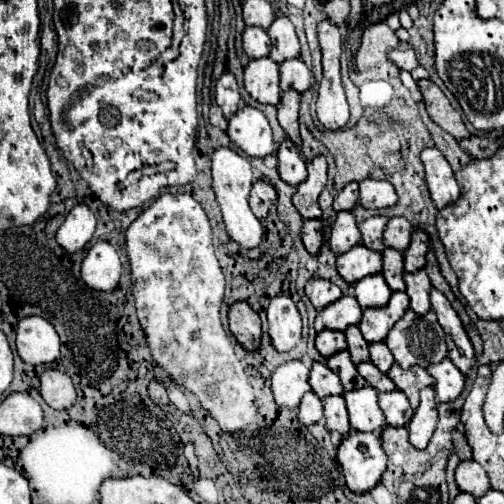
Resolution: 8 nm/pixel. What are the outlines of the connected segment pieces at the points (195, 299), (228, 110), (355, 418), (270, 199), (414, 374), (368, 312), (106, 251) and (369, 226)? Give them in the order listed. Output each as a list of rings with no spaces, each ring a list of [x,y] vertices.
[[[162,194],[156,198],[156,202],[152,206],[148,206],[126,230],[126,250],[128,250],[128,258],[130,258],[131,277],[134,286],[132,286],[132,294],[134,294],[134,300],[136,300],[136,310],[138,310],[138,320],[146,332],[146,342],[152,350],[152,358],[156,360],[158,366],[162,366],[170,378],[174,382],[178,382],[180,386],[186,386],[192,394],[198,396],[200,404],[218,420],[218,424],[232,432],[232,434],[240,434],[240,430],[250,424],[254,418],[256,418],[256,406],[254,406],[254,390],[242,370],[242,364],[238,362],[236,354],[234,354],[234,348],[230,344],[230,336],[224,332],[222,328],[222,322],[220,322],[220,304],[222,304],[222,294],[224,294],[224,274],[216,262],[216,256],[214,256],[214,246],[212,246],[212,232],[210,232],[210,224],[208,224],[208,218],[202,210],[202,206],[190,196],[190,194]]]
[[[224,72],[216,82],[216,104],[222,108],[224,116],[230,118],[240,106],[240,92],[234,74]]]
[[[364,386],[354,392],[344,392],[344,400],[354,430],[380,432],[386,426],[386,418],[378,406],[378,392],[374,388]]]
[[[264,178],[256,180],[250,192],[250,208],[254,212],[256,218],[266,218],[270,206],[276,202],[276,190],[270,182],[266,182]]]
[[[394,364],[388,370],[388,378],[396,384],[396,388],[400,392],[406,394],[406,398],[410,400],[410,406],[416,410],[420,404],[420,390],[424,386],[434,386],[434,378],[426,372],[426,368],[422,366],[412,366],[408,370],[402,370],[398,364]]]
[[[394,292],[386,306],[382,306],[382,308],[366,308],[364,316],[362,316],[360,324],[358,324],[364,340],[368,344],[382,342],[386,338],[386,334],[390,332],[390,328],[408,310],[408,302],[410,300],[408,300],[406,292]]]
[[[96,242],[84,262],[82,262],[82,280],[94,290],[114,290],[122,274],[122,262],[116,248],[110,242]]]
[[[372,216],[368,220],[364,220],[362,224],[358,224],[360,234],[362,234],[362,244],[370,250],[382,252],[384,244],[382,244],[382,232],[386,228],[388,218],[386,216]]]

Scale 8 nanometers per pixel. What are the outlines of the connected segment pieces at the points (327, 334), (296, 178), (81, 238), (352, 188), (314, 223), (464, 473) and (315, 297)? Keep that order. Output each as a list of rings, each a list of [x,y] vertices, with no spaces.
[[[322,330],[322,332],[316,336],[316,350],[318,350],[324,358],[330,358],[330,356],[334,356],[336,352],[346,350],[346,338],[344,338],[342,332]]]
[[[286,138],[280,144],[276,156],[278,156],[280,178],[290,186],[298,186],[306,178],[306,162],[304,162],[300,150],[292,144],[290,138]]]
[[[80,202],[70,210],[56,238],[66,252],[78,252],[90,242],[94,230],[96,230],[96,216],[84,202]]]
[[[352,182],[348,186],[344,186],[344,190],[338,194],[338,198],[334,200],[334,210],[342,212],[342,210],[352,210],[358,202],[358,184]]]
[[[304,220],[302,226],[302,242],[304,248],[314,256],[322,244],[322,222],[320,220]]]
[[[474,460],[458,464],[458,468],[456,468],[456,484],[458,484],[460,492],[468,492],[474,498],[480,498],[490,488],[488,474],[484,474],[484,468]]]
[[[310,280],[306,284],[306,296],[312,302],[312,306],[316,308],[316,312],[320,312],[328,304],[336,302],[342,296],[342,290],[328,280]]]

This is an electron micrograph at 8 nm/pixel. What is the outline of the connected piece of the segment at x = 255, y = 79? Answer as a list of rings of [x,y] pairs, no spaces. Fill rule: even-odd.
[[[268,56],[254,58],[244,68],[244,88],[260,104],[278,104],[280,100],[278,80],[280,80],[278,64]]]

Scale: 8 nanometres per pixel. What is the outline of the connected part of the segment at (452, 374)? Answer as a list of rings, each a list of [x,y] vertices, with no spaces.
[[[450,358],[428,366],[428,372],[436,378],[436,402],[452,402],[460,396],[464,388],[464,374],[452,364]]]

